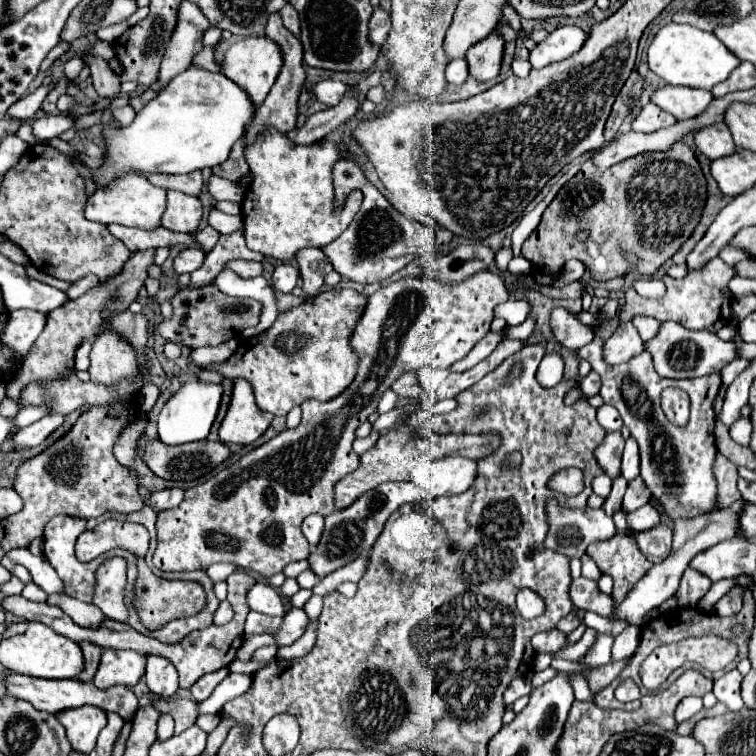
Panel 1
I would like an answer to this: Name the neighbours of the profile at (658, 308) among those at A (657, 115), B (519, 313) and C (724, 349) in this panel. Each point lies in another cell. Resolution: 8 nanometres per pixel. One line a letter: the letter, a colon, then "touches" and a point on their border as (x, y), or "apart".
A: apart
B: apart
C: touches (687, 327)

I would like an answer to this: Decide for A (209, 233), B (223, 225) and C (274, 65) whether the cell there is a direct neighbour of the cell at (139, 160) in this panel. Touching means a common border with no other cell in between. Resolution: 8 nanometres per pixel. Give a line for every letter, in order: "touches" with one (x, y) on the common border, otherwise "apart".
A: apart
B: apart
C: touches (240, 87)

